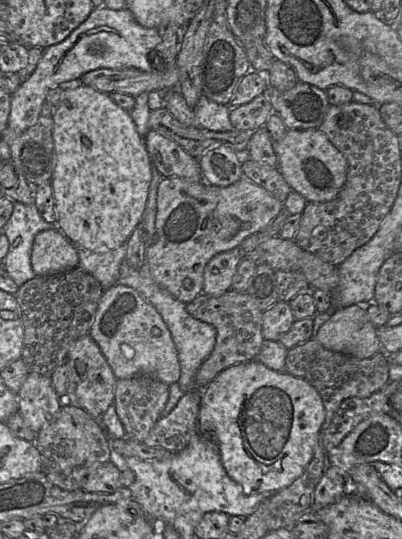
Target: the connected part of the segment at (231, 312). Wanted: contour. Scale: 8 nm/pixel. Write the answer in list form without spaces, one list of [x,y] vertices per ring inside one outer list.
[[[228,290],[220,296],[201,293],[186,304],[186,310],[194,318],[211,324],[216,329],[215,347],[195,375],[196,390],[205,389],[224,369],[238,363],[255,360],[261,351],[264,341],[262,335],[263,312],[246,292]]]

